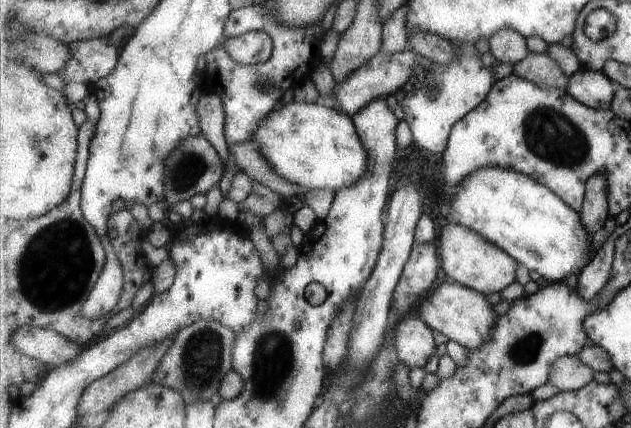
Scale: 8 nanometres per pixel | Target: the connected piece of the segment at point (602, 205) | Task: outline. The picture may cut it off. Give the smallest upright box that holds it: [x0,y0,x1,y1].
[581,174,612,235]

